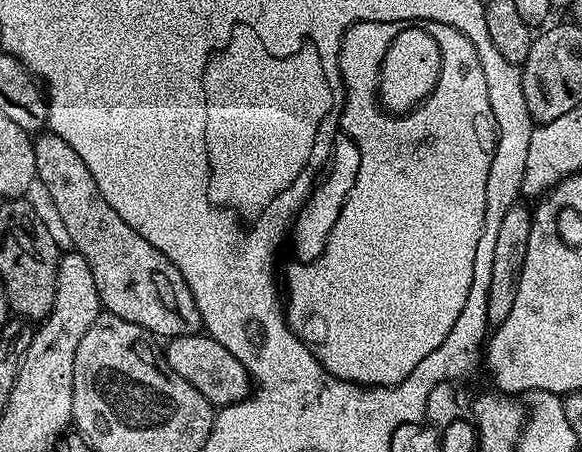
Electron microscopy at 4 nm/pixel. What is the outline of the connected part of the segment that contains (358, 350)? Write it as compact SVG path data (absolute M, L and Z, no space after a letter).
M362 20L356 24L350 24L347 28L347 33L343 35L341 50L339 51L339 73L343 79L345 95L343 98L343 107L339 114L339 126L342 135L351 137L352 142L357 146L357 150L360 151L360 170L357 172L352 192L348 194L347 200L344 202L344 208L340 212L340 217L333 223L332 232L328 236L328 244L325 246L324 252L312 264L292 263L292 268L287 272L287 292L285 288L285 315L287 324L292 332L310 348L312 354L315 355L315 359L322 364L323 371L332 372L338 380L347 380L351 384L358 384L368 388L389 388L391 385L399 384L405 378L409 378L409 374L413 374L413 370L417 370L417 365L423 359L429 358L429 354L433 354L450 341L447 339L450 338L451 331L454 330L455 324L458 325L460 323L461 310L465 310L465 302L469 298L469 286L473 286L473 262L477 255L477 242L481 242L481 234L485 226L485 182L489 182L489 166L493 162L493 154L495 153L495 119L493 118L493 110L489 106L489 90L485 86L485 70L481 70L481 58L477 58L477 50L473 46L473 42L469 42L469 38L465 38L465 34L461 34L461 30L457 30L453 26L445 26L441 22L433 22L432 20L426 21L425 24L425 29L436 40L440 54L443 55L441 58L440 77L437 78L437 84L431 95L410 114L392 115L385 111L379 101L379 75L381 74L382 60L385 58L386 51L393 40L397 38L400 29L400 22L369 22L368 20Z

